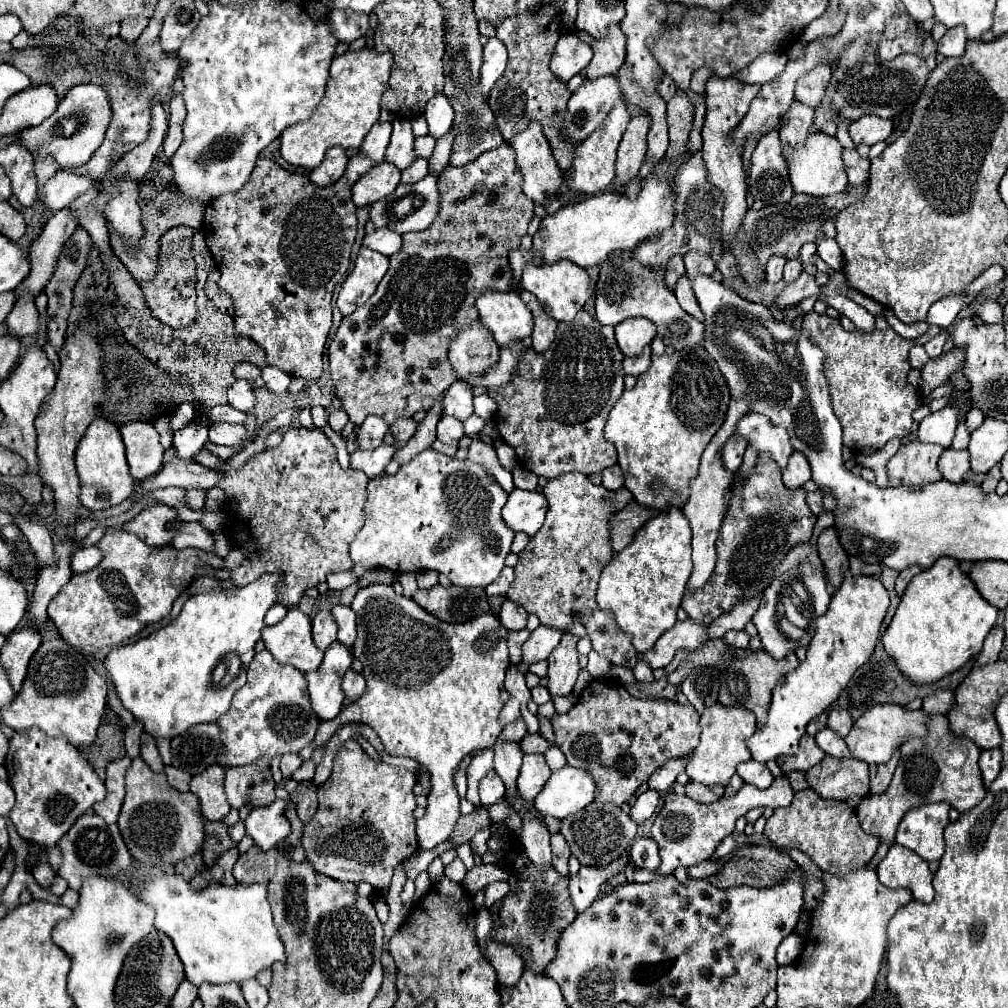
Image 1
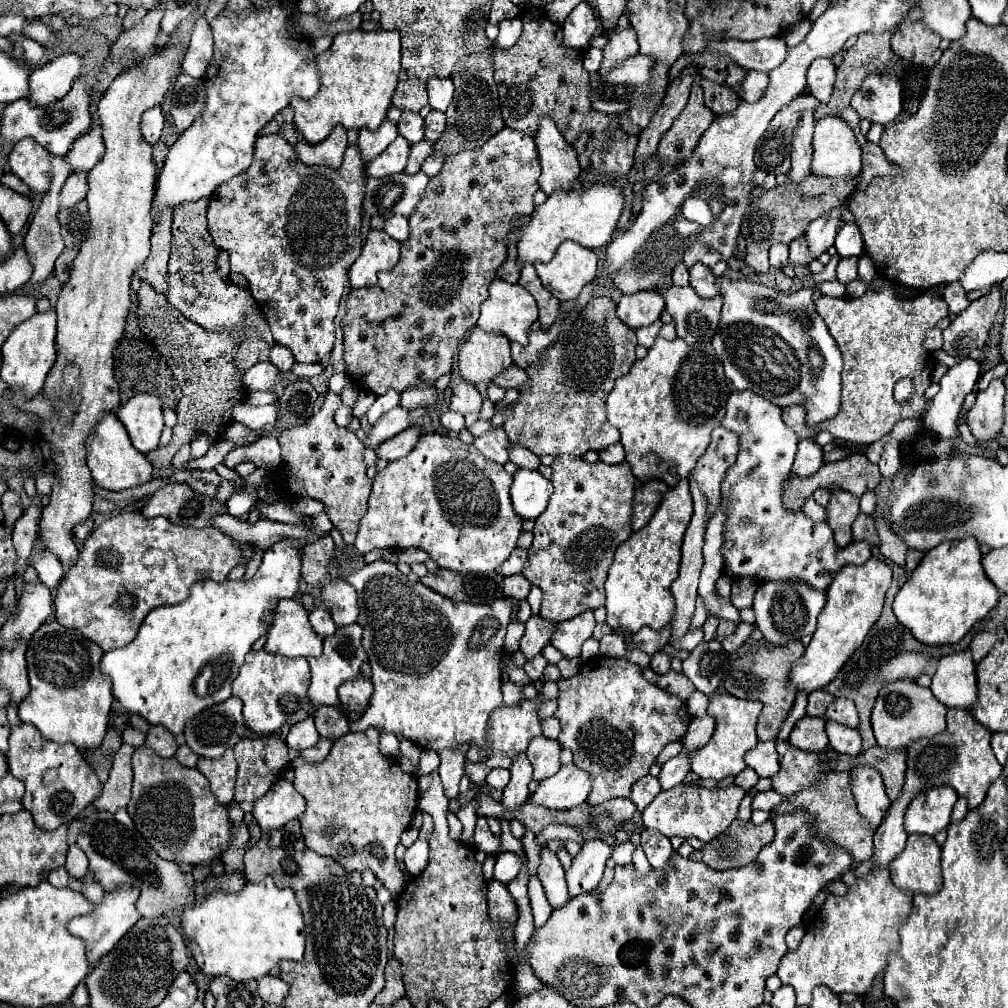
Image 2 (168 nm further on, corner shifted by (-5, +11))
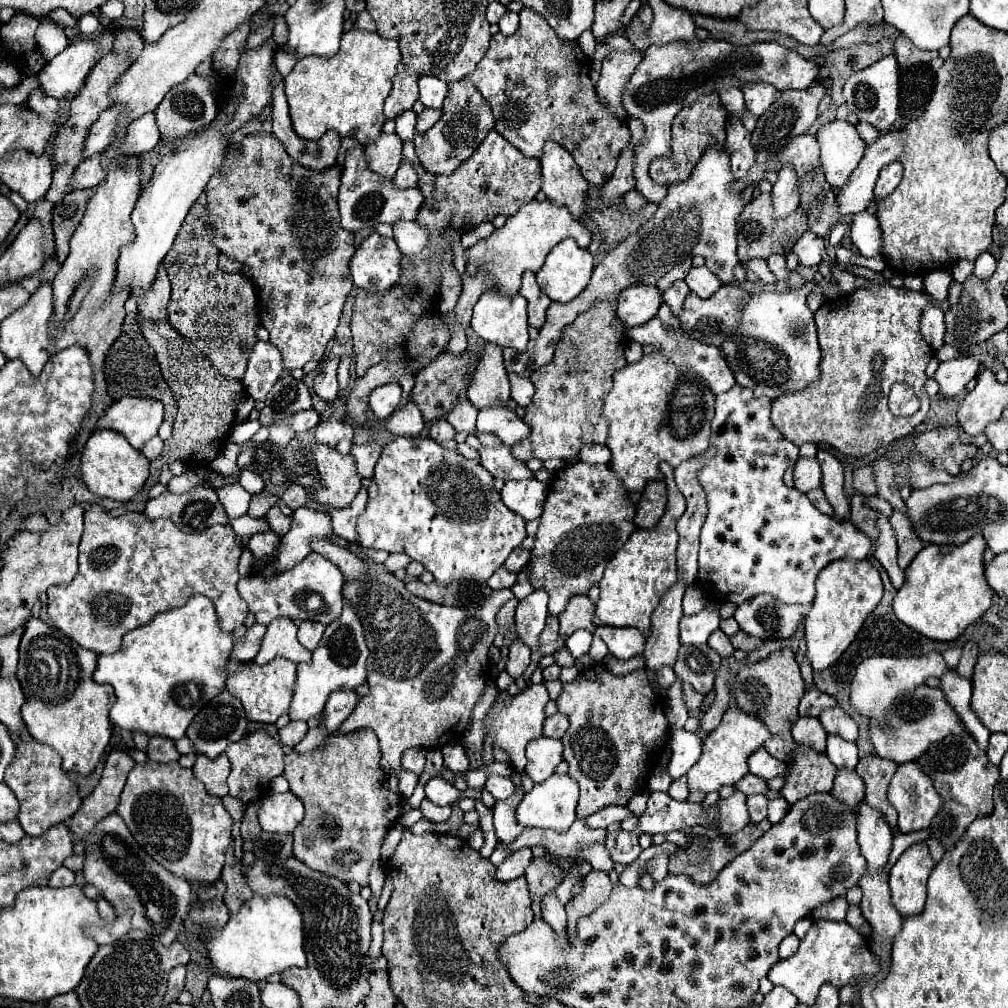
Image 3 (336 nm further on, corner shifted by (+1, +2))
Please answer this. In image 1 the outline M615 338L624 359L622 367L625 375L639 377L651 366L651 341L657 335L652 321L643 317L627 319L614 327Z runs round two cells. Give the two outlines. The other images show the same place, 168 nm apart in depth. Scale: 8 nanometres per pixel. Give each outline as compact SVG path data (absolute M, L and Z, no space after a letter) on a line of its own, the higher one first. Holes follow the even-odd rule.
M633 317L619 323L614 327L614 332L619 349L627 357L640 355L657 335L654 323L643 317Z
M650 345L645 346L640 355L633 357L624 356L622 367L625 375L634 375L634 378L639 377L651 366L651 360L652 350Z

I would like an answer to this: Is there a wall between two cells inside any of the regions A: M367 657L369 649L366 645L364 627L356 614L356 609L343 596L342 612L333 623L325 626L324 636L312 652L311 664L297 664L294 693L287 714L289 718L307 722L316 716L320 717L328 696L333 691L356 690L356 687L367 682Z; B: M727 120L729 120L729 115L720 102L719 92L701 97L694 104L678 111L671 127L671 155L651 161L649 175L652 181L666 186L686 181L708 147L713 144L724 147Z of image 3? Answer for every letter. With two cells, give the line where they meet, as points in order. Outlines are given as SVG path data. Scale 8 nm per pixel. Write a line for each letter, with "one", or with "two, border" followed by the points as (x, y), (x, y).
A: one
B: one

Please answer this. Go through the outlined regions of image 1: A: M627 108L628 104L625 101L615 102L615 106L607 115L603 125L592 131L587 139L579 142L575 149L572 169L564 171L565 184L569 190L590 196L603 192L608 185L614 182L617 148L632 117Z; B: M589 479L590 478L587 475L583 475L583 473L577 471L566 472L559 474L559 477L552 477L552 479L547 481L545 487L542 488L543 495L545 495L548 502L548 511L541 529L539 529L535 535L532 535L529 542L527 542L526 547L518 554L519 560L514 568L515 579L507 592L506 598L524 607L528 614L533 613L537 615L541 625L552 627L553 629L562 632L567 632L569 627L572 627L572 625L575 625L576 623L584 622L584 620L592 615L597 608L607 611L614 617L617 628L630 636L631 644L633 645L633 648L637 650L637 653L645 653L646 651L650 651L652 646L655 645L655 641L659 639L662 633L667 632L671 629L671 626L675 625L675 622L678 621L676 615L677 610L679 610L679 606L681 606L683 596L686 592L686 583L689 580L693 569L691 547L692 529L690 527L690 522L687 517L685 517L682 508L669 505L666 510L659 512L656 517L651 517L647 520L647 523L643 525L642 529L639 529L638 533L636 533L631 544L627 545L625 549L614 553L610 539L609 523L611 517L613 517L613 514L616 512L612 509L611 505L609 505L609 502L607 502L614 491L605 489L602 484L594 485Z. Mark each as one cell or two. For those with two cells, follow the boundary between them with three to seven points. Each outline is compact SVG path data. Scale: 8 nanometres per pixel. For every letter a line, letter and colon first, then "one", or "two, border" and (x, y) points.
A: one
B: two, border (614, 553), (604, 565), (599, 575), (595, 590), (595, 600), (598, 607)

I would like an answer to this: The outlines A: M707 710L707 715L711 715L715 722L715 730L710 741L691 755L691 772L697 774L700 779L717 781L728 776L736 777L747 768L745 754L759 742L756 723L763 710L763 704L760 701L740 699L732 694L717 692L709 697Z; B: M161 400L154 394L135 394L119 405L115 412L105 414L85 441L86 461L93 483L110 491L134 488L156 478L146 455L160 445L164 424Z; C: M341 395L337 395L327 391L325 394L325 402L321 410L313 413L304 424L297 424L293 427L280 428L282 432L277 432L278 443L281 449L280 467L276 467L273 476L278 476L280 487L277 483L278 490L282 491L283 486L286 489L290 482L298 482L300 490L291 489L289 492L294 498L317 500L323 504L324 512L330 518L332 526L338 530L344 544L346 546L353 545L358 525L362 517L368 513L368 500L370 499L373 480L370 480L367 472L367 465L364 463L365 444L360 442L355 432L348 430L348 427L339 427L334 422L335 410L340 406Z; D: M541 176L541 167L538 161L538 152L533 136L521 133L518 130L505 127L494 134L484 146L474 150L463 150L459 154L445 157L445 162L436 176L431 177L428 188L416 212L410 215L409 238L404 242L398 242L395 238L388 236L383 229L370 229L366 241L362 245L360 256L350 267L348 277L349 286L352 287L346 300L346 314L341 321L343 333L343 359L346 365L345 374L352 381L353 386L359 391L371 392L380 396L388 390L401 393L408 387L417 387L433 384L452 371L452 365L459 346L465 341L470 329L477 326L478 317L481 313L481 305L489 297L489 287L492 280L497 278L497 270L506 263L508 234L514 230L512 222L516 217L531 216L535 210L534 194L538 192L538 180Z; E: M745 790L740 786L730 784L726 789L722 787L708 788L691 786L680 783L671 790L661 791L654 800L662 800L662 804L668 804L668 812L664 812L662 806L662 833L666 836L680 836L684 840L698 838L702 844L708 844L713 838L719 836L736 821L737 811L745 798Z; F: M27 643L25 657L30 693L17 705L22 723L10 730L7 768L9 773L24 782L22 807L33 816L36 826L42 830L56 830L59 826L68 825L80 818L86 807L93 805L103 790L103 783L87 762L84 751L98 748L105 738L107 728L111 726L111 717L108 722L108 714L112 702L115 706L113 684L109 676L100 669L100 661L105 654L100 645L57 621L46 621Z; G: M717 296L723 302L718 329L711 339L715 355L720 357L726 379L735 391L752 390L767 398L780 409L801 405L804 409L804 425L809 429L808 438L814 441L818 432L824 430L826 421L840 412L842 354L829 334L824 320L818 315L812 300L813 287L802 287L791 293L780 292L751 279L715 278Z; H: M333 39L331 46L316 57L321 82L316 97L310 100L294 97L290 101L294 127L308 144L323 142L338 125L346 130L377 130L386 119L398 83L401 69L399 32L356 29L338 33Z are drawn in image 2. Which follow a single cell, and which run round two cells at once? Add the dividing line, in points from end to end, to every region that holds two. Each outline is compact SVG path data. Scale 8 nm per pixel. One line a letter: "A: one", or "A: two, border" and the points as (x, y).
A: one
B: two, border (115, 412), (115, 415), (127, 431), (131, 444), (145, 455)
C: one
D: two, border (401, 243), (400, 255), (389, 271), (381, 272), (373, 286), (352, 289)
E: one
F: two, border (22, 723), (31, 723), (46, 739), (59, 743), (70, 741), (84, 750)
G: one
H: one

